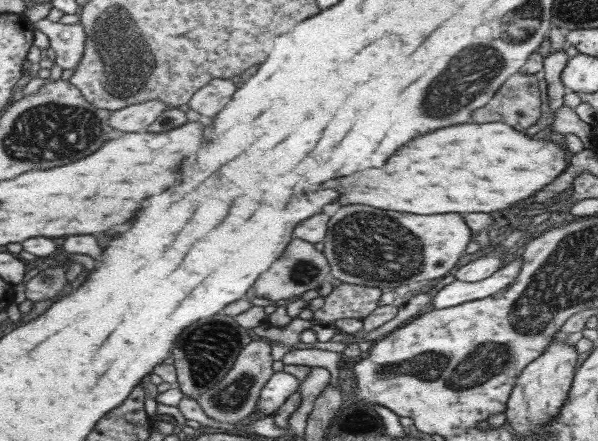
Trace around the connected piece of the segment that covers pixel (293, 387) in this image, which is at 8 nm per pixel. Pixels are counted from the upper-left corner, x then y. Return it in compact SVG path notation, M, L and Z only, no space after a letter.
M284 371L274 372L260 392L256 414L261 417L273 416L297 389L299 381L296 376Z

